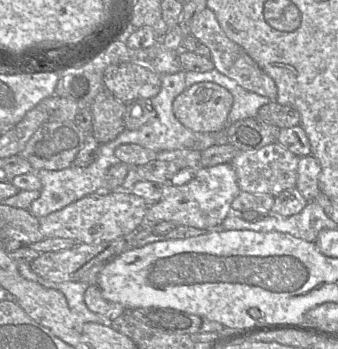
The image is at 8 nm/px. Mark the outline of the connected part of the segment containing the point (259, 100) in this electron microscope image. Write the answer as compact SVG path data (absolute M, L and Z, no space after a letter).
M216 68L207 72L186 71L186 87L198 82L214 82L231 92L233 95L233 105L228 115L226 128L223 131L222 141L227 142L227 128L239 120L257 116L259 109L270 102L270 99L239 85L236 81L225 76Z

